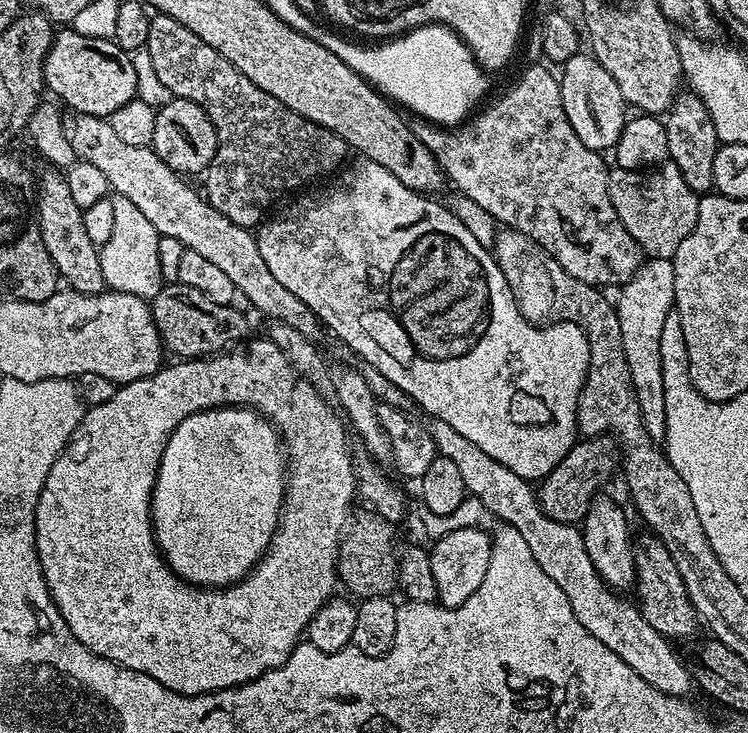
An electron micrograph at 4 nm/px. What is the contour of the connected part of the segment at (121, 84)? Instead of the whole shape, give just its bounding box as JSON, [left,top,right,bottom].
[44,26,137,118]

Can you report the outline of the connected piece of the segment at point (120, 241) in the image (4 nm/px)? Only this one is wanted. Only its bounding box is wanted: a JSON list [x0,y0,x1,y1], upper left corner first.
[100,195,162,301]

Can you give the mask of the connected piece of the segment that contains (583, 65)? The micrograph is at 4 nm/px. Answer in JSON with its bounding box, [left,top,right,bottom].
[558,54,626,154]

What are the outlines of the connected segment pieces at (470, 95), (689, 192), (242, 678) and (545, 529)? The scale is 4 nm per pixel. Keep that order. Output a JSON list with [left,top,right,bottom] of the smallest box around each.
[[344,24,488,126],[608,162,700,260],[36,338,358,696],[426,419,694,697]]

